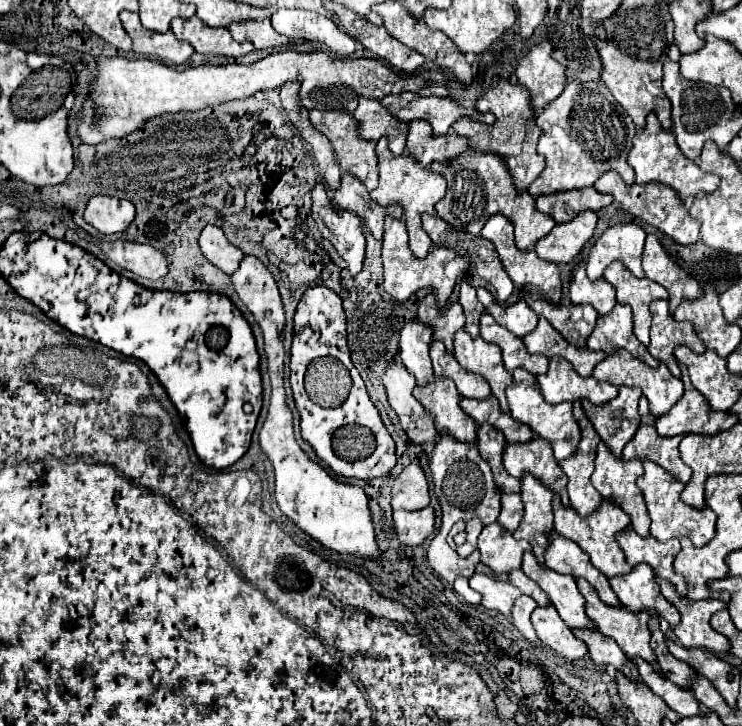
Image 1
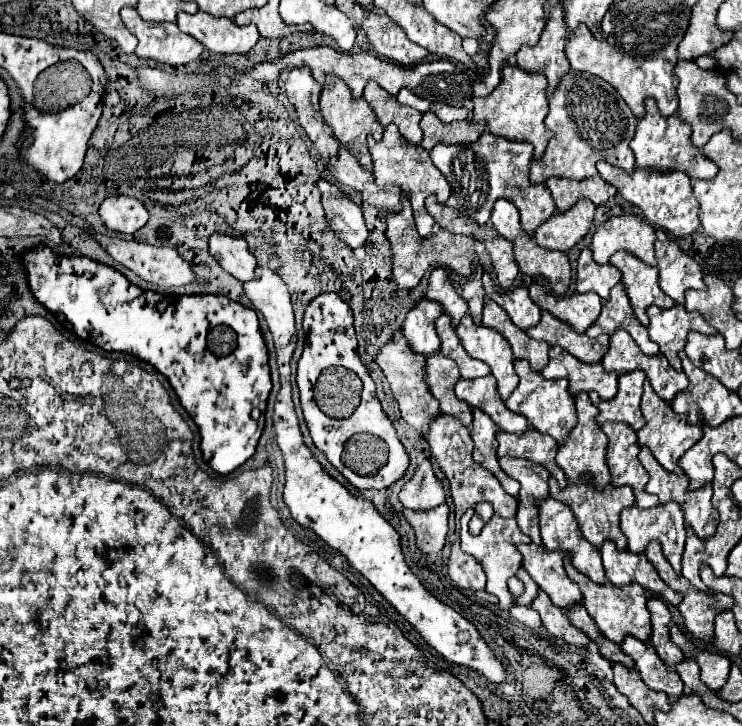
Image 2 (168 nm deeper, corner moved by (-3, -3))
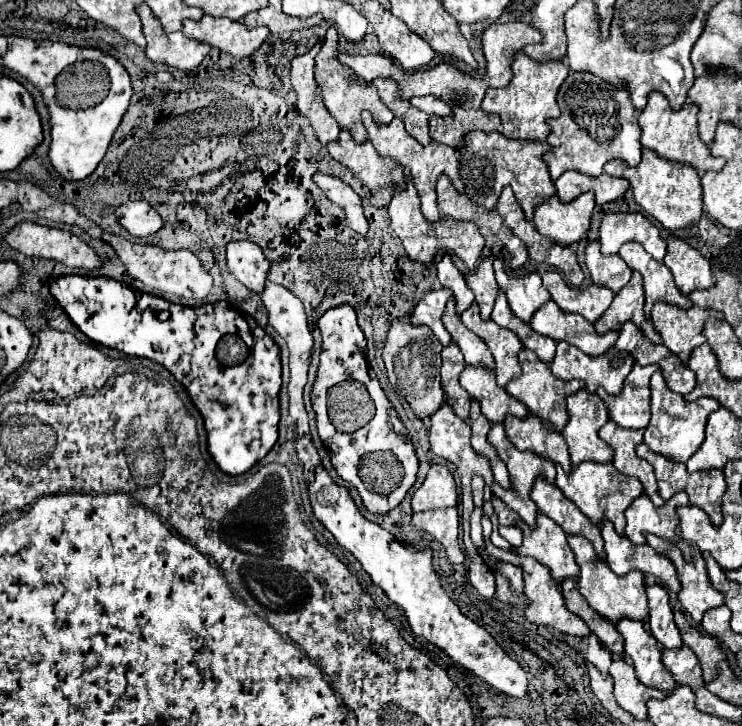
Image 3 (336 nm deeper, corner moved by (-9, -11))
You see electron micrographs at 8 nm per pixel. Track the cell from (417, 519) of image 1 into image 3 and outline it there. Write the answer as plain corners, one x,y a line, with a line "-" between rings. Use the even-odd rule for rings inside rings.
441,508
413,514
413,524
419,530
429,532
439,544
443,544
447,552
447,560
451,564
461,564
465,560
459,544
457,544
457,508

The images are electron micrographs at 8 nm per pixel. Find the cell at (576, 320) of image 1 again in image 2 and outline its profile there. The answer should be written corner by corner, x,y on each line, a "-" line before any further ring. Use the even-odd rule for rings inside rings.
531,284
529,290
539,308
551,312
559,320
569,322
577,332
585,332
601,314
601,298
595,292
555,298
539,284

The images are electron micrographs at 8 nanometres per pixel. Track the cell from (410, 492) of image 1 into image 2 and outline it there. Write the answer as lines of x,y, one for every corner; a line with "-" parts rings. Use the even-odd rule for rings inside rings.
425,460
415,468
415,474
405,486
401,488
399,500
405,508
411,510
429,510
445,502
445,488
437,480
431,462

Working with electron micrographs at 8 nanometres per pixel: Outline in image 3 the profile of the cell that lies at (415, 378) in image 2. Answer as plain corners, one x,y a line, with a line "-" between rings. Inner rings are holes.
407,318
393,320
383,348
383,362
393,388
409,402
417,418
431,418
443,406
445,394
439,384
441,350
437,350
437,338
427,326
413,326

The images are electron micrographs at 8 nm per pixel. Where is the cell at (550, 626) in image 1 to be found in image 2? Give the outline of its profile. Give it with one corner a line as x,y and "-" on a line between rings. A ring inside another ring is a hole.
539,590
537,598
531,602
531,608
541,614
542,625
547,628
549,634
565,640
567,644
575,644
575,646
589,644
589,636
579,628
575,628
573,624
569,624
569,618
565,616
565,612
557,608
543,590

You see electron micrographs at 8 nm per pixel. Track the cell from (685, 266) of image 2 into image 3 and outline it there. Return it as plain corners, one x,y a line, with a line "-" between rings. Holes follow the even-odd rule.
667,238
665,266
671,270
675,286
683,294
689,294
693,290
707,290
715,284
709,262
679,238

